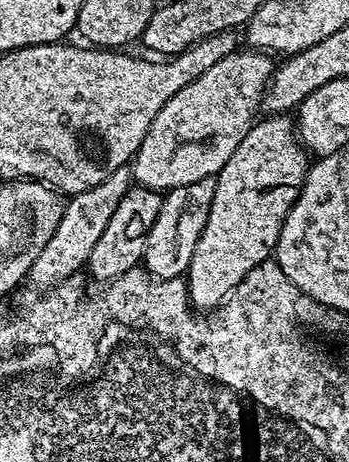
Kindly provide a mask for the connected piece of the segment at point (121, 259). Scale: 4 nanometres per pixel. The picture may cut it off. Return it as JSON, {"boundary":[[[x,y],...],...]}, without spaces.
{"boundary":[[[135,184],[124,195],[124,199],[120,199],[112,219],[108,219],[108,227],[104,227],[104,235],[100,235],[100,239],[96,239],[96,247],[92,247],[88,262],[92,276],[99,277],[102,283],[109,283],[135,268],[145,258],[146,236],[152,231],[152,223],[156,223],[156,215],[160,215],[162,198],[159,190]]]}

